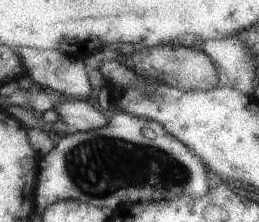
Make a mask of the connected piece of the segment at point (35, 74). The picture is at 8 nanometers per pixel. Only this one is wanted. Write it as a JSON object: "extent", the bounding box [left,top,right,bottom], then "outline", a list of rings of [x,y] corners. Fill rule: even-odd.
{"extent":[17,48,93,100],"outline":[[[17,48],[35,83],[61,93],[67,99],[88,100],[93,93],[83,56],[69,56],[60,50]]]}

